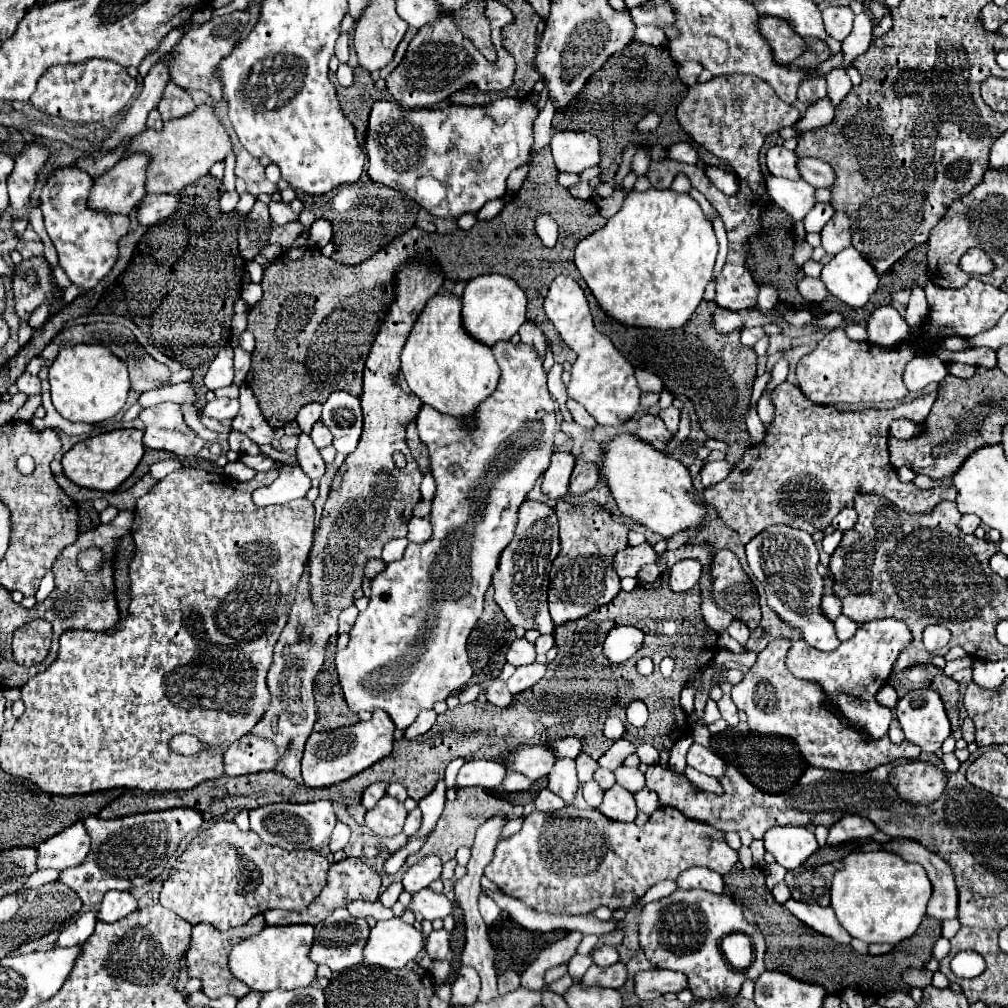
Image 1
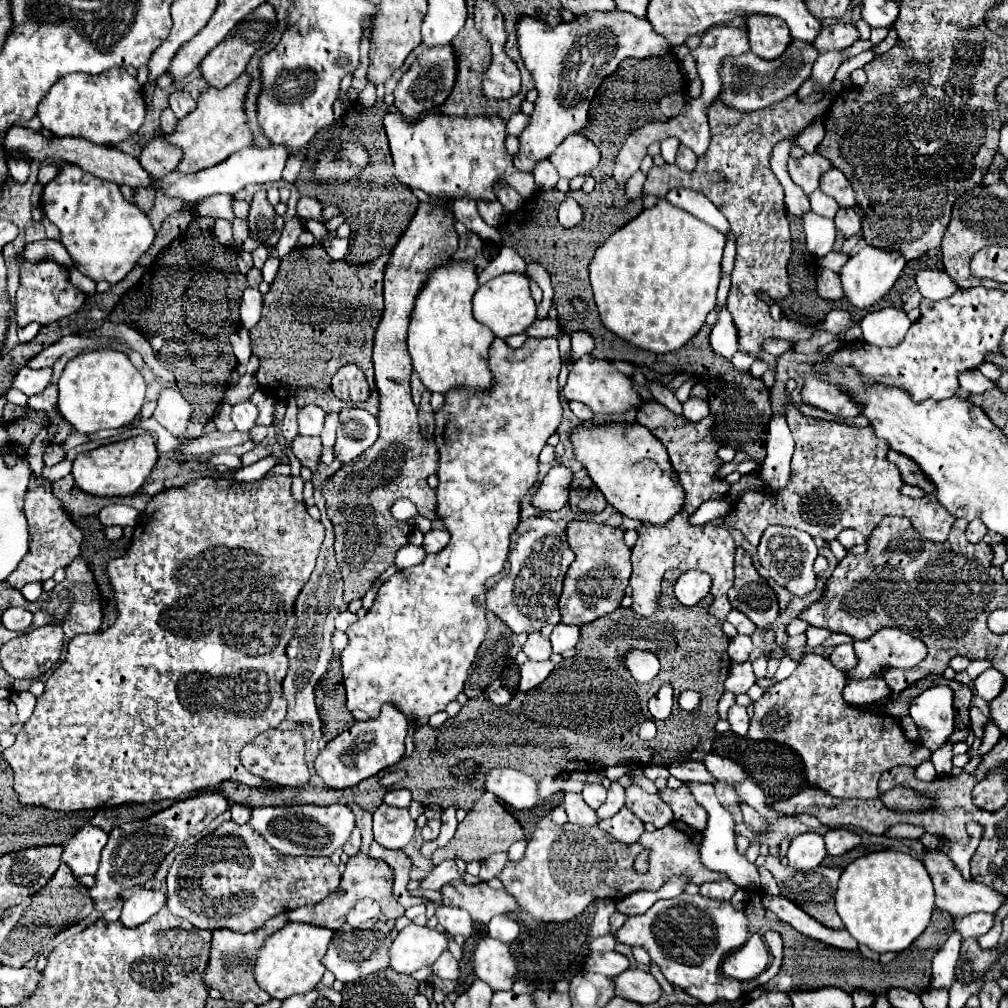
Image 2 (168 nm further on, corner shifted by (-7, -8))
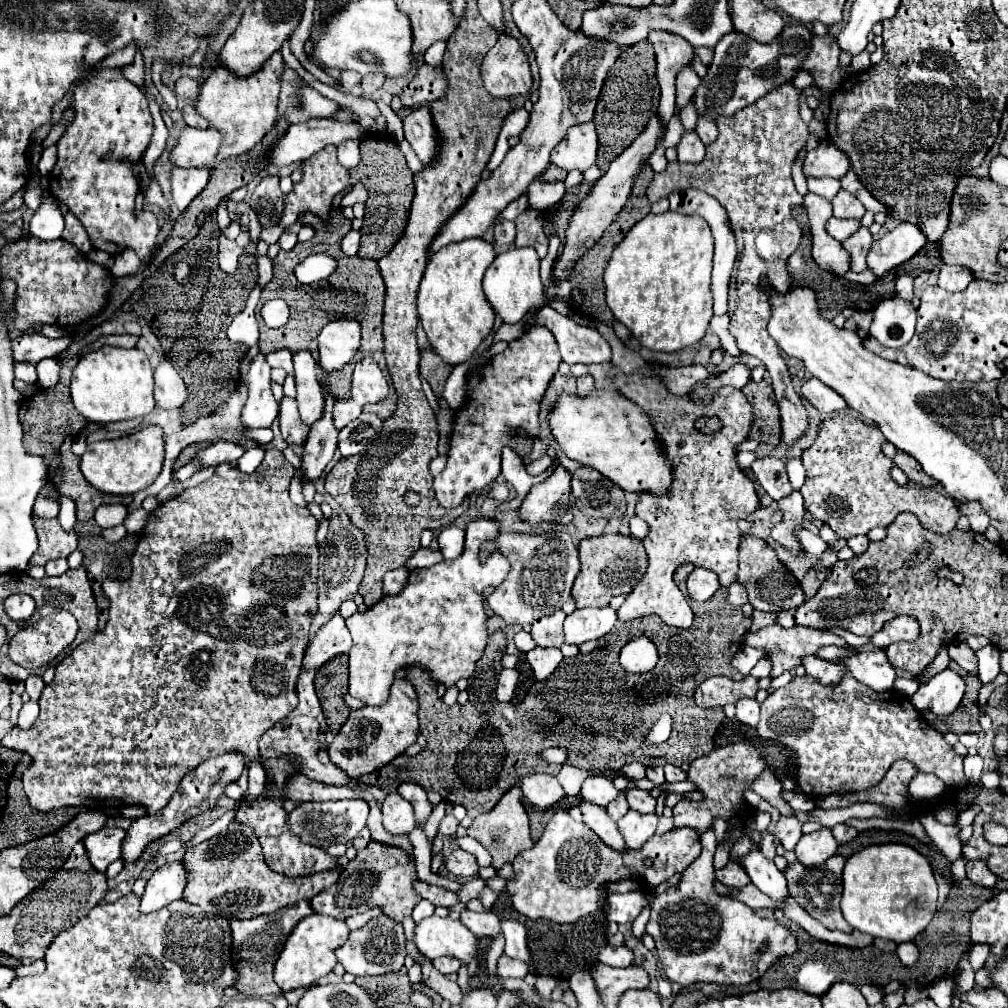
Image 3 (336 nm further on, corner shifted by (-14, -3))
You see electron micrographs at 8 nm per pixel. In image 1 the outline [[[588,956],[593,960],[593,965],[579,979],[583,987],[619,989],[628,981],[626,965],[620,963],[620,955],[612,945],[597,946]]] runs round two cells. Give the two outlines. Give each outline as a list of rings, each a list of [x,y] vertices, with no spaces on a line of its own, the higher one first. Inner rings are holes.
[[[609,944],[597,946],[588,956],[593,960],[593,964],[601,968],[613,966],[620,962],[620,955],[617,949]]]
[[[617,962],[616,965],[601,968],[598,965],[591,965],[579,979],[579,983],[583,987],[604,987],[617,988],[623,987],[623,984],[628,981],[628,973],[626,965]]]

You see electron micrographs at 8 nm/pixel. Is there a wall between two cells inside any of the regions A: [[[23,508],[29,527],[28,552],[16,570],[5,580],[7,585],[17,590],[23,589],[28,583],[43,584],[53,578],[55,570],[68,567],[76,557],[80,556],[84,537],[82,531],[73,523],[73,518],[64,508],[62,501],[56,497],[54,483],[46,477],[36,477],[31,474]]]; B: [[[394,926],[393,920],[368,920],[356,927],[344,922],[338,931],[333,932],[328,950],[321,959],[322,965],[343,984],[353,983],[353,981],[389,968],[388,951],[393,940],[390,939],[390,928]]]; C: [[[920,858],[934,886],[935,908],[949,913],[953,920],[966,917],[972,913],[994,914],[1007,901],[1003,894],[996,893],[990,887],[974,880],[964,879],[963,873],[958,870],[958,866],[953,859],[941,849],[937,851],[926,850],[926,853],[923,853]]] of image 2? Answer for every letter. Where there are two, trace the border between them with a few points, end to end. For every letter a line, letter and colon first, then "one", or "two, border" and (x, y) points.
A: one
B: one
C: one

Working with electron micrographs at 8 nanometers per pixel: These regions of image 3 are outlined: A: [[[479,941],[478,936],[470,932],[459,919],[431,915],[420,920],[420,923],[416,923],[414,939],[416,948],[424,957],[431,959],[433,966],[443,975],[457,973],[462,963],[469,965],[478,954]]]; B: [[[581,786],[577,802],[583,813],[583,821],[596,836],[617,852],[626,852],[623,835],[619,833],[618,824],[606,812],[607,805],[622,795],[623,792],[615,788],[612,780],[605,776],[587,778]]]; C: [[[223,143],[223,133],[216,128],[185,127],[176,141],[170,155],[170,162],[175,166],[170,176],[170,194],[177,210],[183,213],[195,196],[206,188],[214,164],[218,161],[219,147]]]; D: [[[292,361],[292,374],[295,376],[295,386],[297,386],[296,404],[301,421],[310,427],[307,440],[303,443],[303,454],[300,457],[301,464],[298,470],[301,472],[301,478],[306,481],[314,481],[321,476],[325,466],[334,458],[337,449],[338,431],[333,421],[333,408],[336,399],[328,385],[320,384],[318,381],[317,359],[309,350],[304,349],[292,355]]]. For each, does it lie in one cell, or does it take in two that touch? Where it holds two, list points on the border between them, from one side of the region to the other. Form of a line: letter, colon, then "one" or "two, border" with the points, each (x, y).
A: two, border (432, 961), (439, 956), (451, 956), (462, 962)
B: two, border (579, 800), (591, 801), (605, 807)
C: two, border (212, 166), (193, 167), (175, 167)
D: two, border (322, 384), (321, 390), (324, 401), (322, 413), (310, 427)

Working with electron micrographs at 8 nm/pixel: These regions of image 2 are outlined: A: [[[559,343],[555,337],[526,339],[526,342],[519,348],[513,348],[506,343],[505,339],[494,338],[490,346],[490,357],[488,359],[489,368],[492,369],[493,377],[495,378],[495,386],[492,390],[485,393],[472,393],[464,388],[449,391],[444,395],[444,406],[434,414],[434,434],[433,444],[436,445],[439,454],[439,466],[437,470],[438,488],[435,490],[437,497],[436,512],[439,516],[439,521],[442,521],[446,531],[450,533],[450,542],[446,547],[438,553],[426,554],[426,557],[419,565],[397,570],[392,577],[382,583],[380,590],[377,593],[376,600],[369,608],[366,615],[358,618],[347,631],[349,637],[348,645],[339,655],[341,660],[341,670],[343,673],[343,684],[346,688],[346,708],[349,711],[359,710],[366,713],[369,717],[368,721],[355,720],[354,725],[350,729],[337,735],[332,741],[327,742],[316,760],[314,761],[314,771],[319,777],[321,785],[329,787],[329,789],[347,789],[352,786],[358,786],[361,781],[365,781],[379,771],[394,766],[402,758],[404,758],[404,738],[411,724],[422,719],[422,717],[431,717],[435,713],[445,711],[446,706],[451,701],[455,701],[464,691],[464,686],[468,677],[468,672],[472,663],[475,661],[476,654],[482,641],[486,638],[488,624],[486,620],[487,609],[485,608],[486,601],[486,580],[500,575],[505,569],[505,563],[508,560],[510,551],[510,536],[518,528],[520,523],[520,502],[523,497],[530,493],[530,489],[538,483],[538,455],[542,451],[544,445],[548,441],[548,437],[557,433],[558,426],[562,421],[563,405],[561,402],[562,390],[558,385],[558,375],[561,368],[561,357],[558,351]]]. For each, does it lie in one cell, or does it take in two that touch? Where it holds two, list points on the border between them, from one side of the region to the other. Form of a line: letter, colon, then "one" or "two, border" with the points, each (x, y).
A: two, border (369, 719), (374, 718), (379, 710), (388, 703), (393, 704), (411, 723)

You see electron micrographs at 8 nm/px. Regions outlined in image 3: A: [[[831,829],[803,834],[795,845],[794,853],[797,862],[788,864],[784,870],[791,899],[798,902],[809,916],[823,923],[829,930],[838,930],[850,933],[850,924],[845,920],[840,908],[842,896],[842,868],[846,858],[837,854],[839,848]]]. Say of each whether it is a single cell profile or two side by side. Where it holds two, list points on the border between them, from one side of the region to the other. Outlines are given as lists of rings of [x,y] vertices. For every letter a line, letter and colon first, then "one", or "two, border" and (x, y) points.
A: two, border (836, 853), (823, 864), (817, 866), (810, 867), (798, 862)

